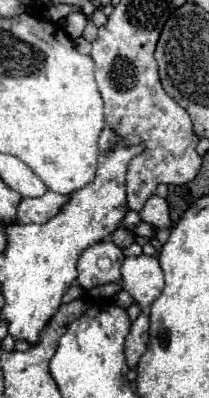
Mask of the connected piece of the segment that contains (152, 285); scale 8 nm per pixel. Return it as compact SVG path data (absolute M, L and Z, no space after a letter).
M148 255L126 257L122 263L122 287L142 309L150 307L164 289L164 275L158 259Z

